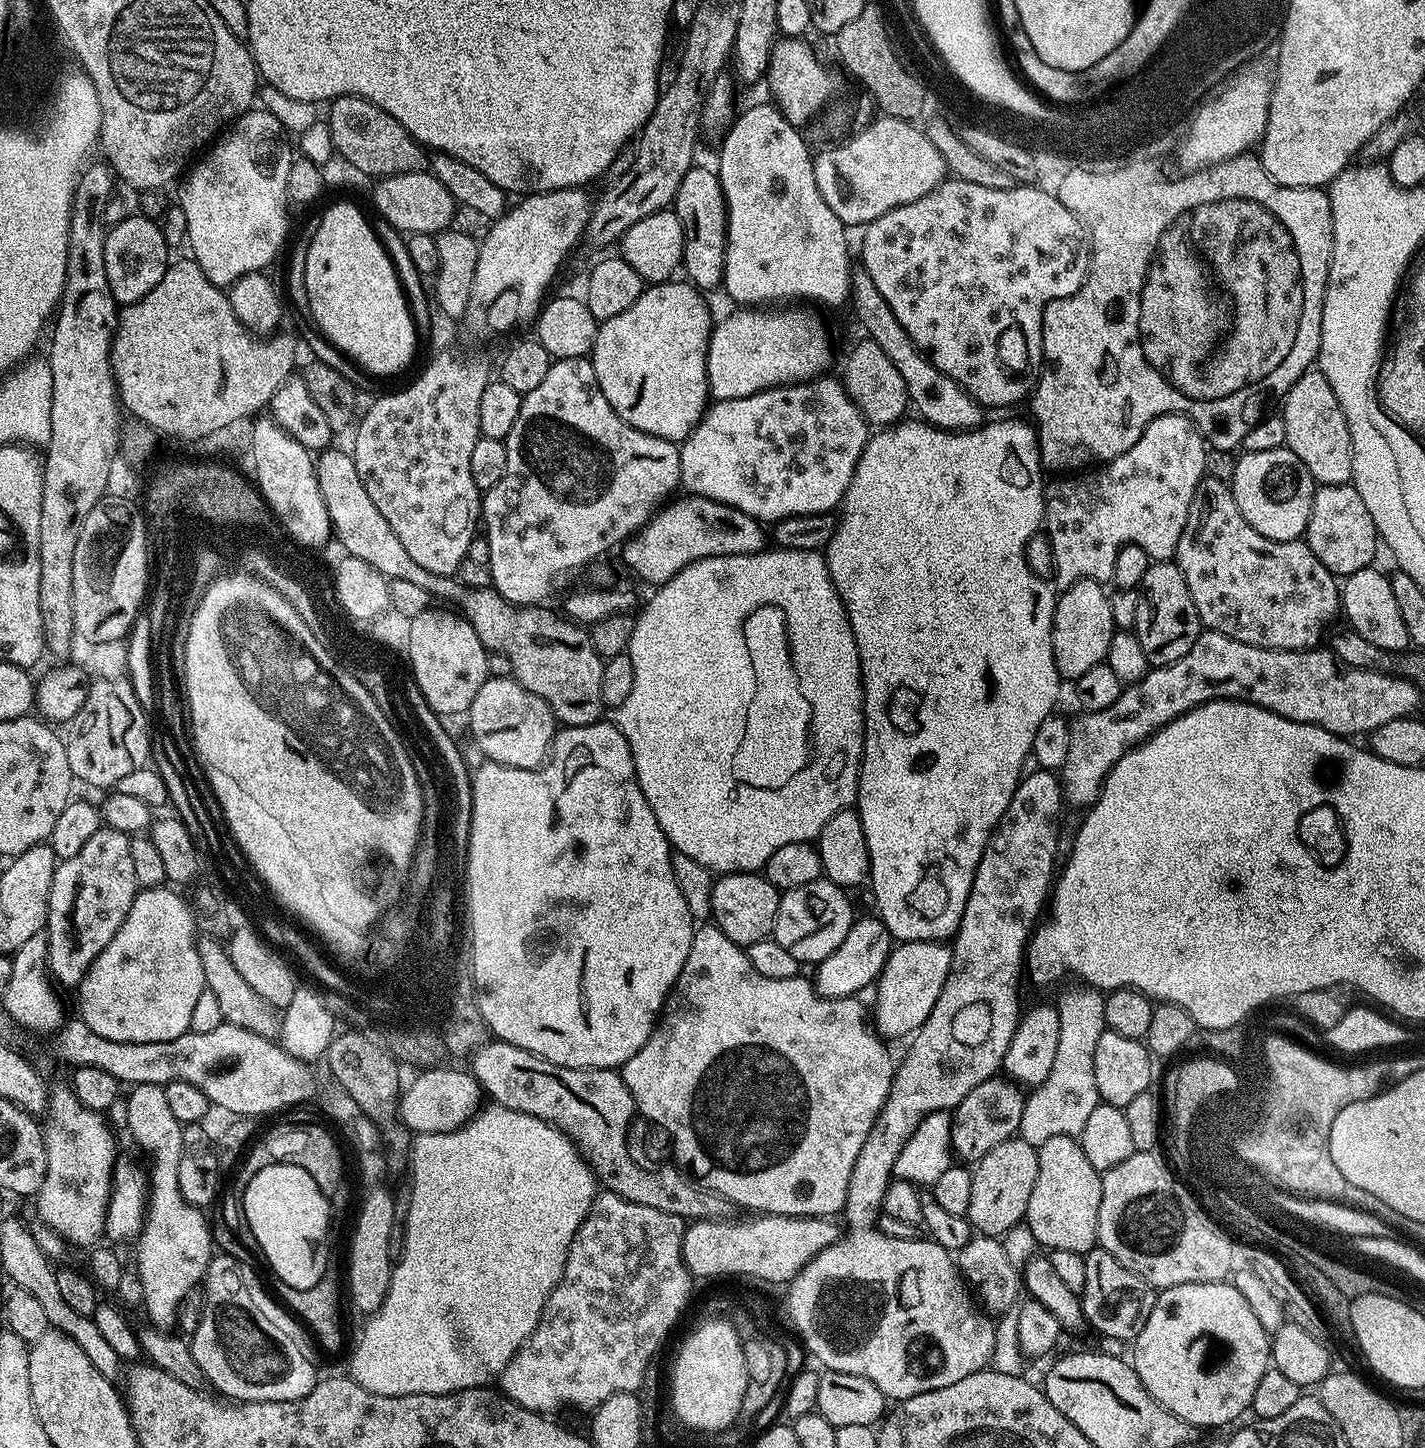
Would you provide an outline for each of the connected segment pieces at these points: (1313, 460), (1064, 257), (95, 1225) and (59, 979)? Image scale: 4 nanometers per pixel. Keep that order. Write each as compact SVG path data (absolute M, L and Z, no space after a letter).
M1309 370L1290 386L1290 390L1285 392L1282 397L1284 409L1284 425L1286 426L1285 445L1290 451L1297 456L1310 470L1312 479L1317 485L1321 484L1347 484L1352 479L1352 447L1350 446L1350 428L1346 426L1346 414L1342 414L1342 406L1338 406L1338 397L1334 390L1330 390L1330 382L1319 370Z
M955 178L945 179L930 194L918 198L918 202L906 202L906 206L898 206L882 218L870 222L863 229L864 241L860 244L859 263L870 274L874 286L878 286L882 298L894 310L894 318L902 322L902 330L914 341L920 351L928 357L929 362L942 374L954 378L985 409L1004 408L1007 404L1016 404L1027 397L1036 386L1036 381L1044 364L1044 311L1050 302L1065 300L1073 296L1082 286L1088 273L1089 245L1086 243L1084 225L1080 219L1051 191L1043 192L1037 186L1013 186L1006 190L990 190L986 186L977 186L975 182L962 182Z
M68 1086L51 1089L48 1112L52 1121L42 1128L46 1146L46 1178L42 1190L34 1198L40 1211L39 1219L64 1237L69 1245L95 1245L99 1241L96 1239L105 1235L112 1171L118 1159L117 1133L101 1113L82 1106Z
M104 826L99 832L74 854L74 858L59 861L56 873L52 875L50 898L48 899L48 971L61 989L79 989L82 978L90 970L90 966L102 950L118 934L130 906L134 902L138 885L134 878L134 861L130 859L130 836L127 832L119 832Z

